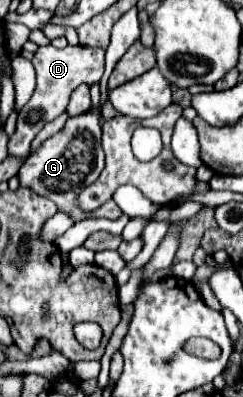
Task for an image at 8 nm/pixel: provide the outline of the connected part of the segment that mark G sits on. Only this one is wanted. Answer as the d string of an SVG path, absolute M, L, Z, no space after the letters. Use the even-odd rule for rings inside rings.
M97 83L91 85L91 99L91 109L77 117L69 117L65 121L65 127L53 137L49 137L37 153L31 153L17 173L21 187L27 187L51 199L57 209L61 213L67 213L73 221L81 221L85 217L119 219L123 215L117 205L103 205L95 213L79 213L79 209L75 209L75 197L83 191L87 183L93 183L105 167L105 155L101 147L101 93Z

